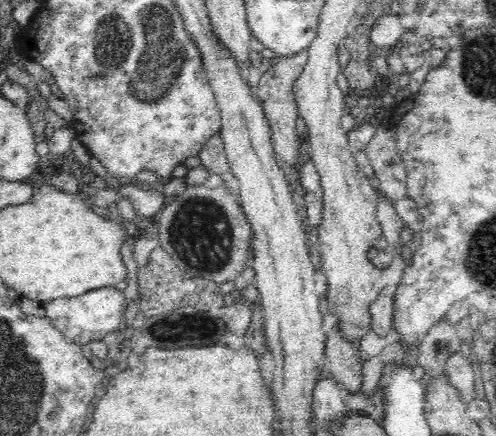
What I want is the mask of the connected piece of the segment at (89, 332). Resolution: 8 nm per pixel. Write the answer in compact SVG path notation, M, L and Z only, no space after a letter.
M104 287L85 292L80 296L59 298L44 303L44 316L52 321L52 326L56 327L64 339L82 346L92 341L102 341L109 332L118 329L127 302L124 290Z

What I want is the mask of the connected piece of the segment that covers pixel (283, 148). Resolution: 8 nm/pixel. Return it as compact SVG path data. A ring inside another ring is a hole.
M304 50L296 56L290 56L290 58L280 58L277 64L262 74L257 85L259 98L263 102L266 116L271 124L275 154L289 167L294 167L297 163L296 158L302 137L296 130L296 119L299 117L299 110L297 109L292 86L306 67L308 58L308 50Z

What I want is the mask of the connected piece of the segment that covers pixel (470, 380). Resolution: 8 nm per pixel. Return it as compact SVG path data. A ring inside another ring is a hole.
M458 351L447 360L446 367L448 381L457 390L458 396L467 407L472 405L476 396L476 386L471 361Z

